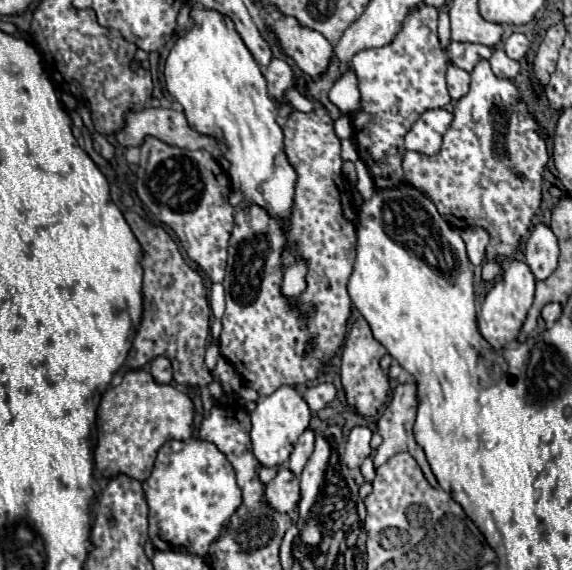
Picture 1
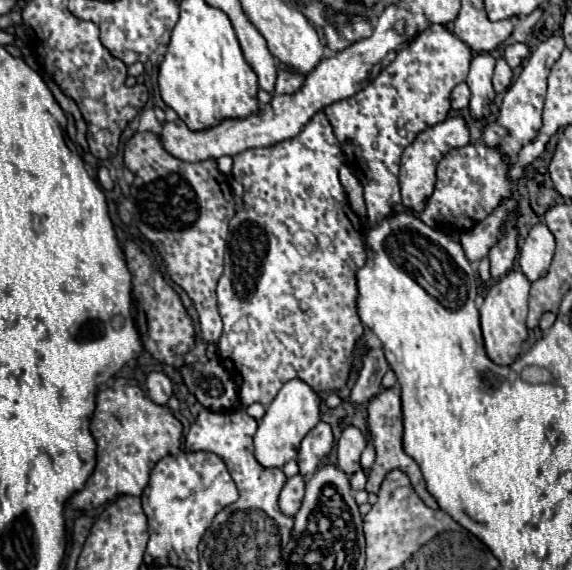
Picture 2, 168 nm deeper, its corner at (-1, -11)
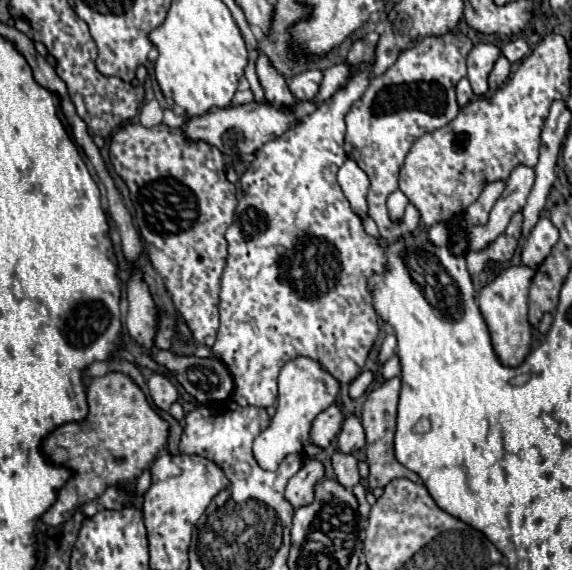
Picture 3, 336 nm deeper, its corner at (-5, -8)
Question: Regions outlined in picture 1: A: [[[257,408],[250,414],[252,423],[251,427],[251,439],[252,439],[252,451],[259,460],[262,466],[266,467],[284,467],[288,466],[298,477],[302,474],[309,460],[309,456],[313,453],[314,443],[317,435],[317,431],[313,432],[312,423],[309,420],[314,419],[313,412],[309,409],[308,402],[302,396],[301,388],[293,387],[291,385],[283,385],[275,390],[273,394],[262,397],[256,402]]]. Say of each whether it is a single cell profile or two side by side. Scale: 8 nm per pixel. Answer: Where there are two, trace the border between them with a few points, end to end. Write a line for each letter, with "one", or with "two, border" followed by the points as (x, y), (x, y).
A: two, border (311, 426), (308, 426), (298, 436), (289, 454), (287, 465)

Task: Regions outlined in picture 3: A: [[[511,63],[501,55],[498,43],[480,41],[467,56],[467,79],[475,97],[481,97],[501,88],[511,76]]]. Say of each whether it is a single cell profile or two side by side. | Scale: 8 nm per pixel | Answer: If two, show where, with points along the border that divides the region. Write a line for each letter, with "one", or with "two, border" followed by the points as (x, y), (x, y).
A: two, border (501, 55), (493, 63), (487, 76), (487, 85), (490, 92)

